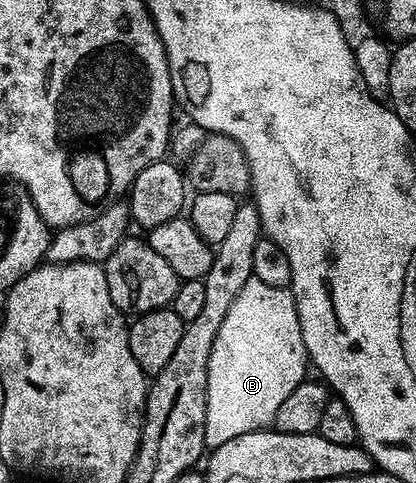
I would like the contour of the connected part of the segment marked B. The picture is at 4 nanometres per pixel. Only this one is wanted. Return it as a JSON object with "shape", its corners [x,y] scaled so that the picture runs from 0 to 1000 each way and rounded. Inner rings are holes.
{"shape":[[[613,576],[599,578],[594,590],[584,590],[584,598],[575,598],[575,615],[565,615],[565,623],[555,623],[555,640],[546,640],[546,656],[536,656],[536,673],[526,673],[526,689],[517,689],[517,714],[507,714],[507,747],[498,756],[495,928],[510,930],[526,921],[538,921],[546,913],[555,913],[555,905],[584,905],[584,896],[639,890],[639,886],[654,878],[661,855],[671,855],[671,839],[680,839],[680,828],[685,828],[721,793],[733,791],[738,783],[733,760],[738,762],[738,737],[733,733],[733,716],[728,714],[728,689],[719,681],[714,627],[704,619],[702,600],[680,594],[632,590],[632,582],[623,582]]]}

